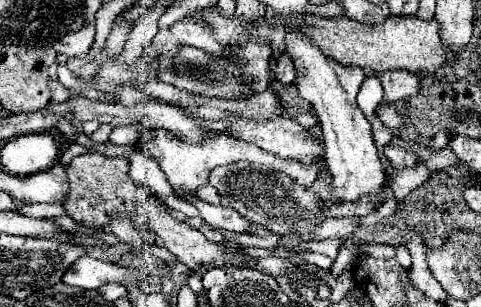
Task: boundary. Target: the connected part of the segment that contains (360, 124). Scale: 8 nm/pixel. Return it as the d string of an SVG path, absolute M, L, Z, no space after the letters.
M287 26L285 28L285 46L287 46L287 56L293 60L295 64L295 86L299 90L299 96L305 98L319 122L321 122L321 130L323 130L323 146L325 146L325 162L327 168L331 172L331 186L335 196L339 198L339 202L359 202L361 196L367 194L381 194L385 188L385 170L381 166L381 158L379 152L375 148L375 140L371 134L371 124L369 120L363 116L361 108L357 106L357 92L361 88L361 82L365 80L363 70L361 68L351 68L351 66L341 66L339 62L323 56L323 52L309 40L309 36L299 28L299 26Z

